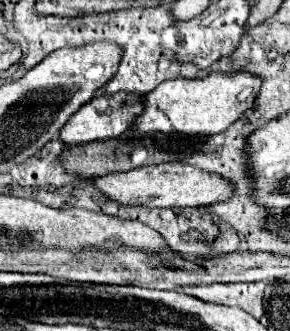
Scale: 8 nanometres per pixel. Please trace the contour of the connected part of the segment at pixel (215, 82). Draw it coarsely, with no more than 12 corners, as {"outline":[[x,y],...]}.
{"outline":[[251,74],[167,80],[131,140],[213,136],[253,106]]}

